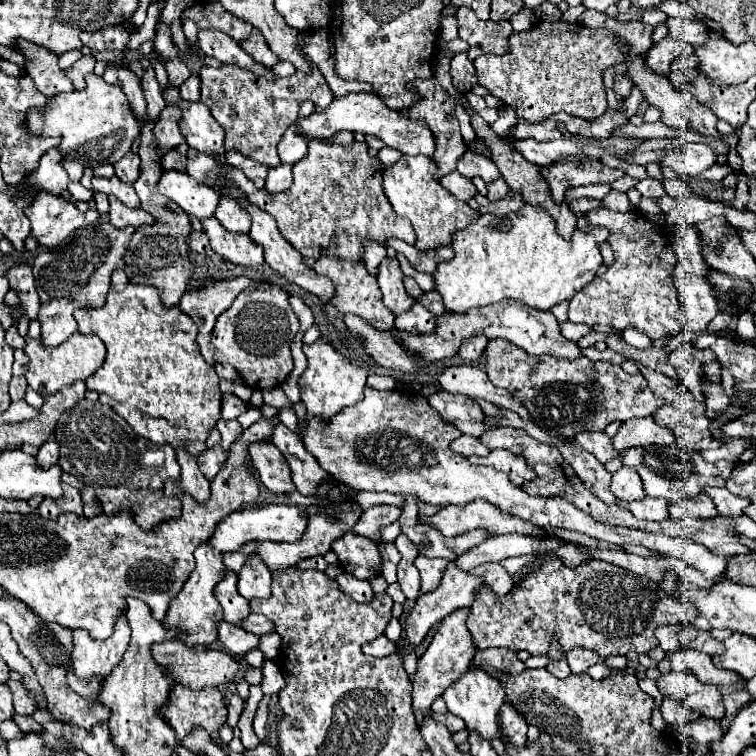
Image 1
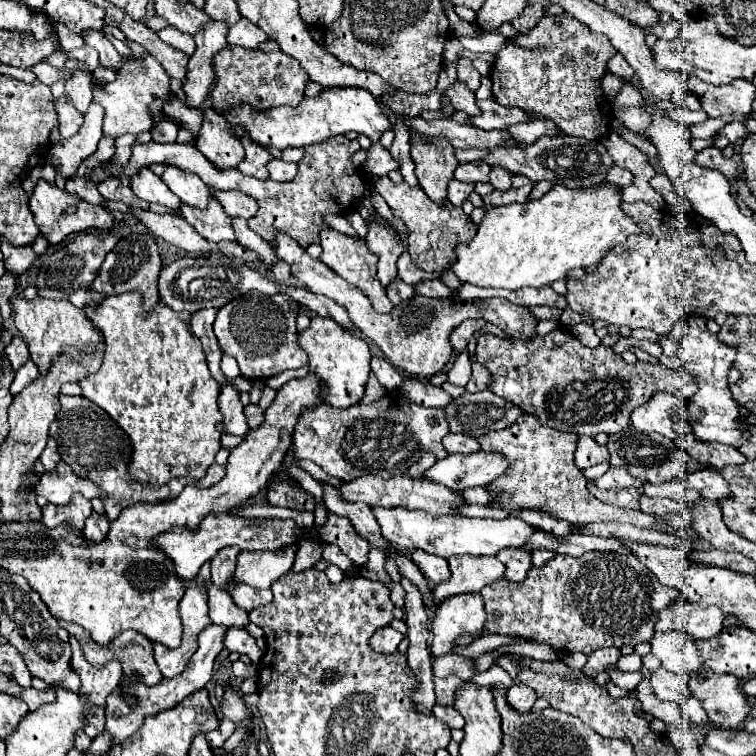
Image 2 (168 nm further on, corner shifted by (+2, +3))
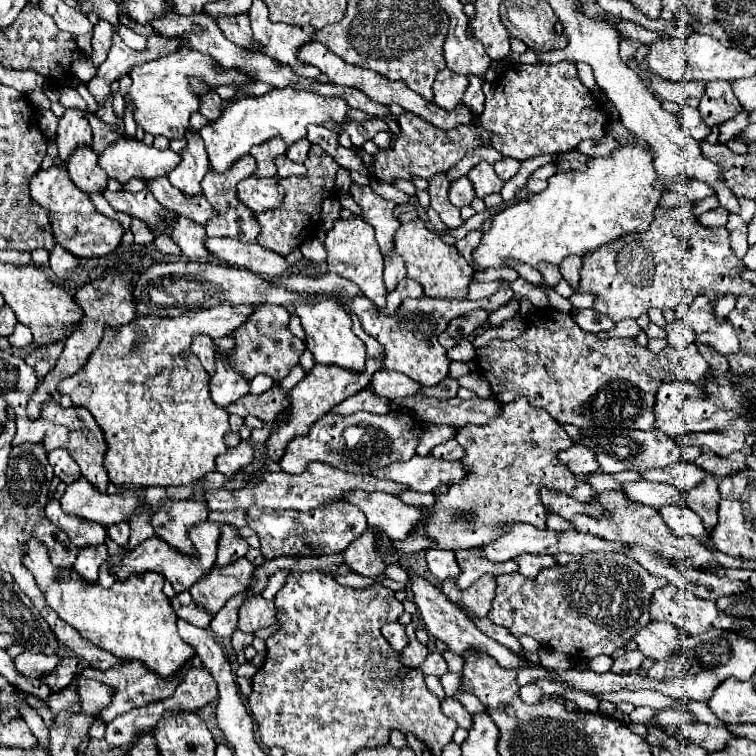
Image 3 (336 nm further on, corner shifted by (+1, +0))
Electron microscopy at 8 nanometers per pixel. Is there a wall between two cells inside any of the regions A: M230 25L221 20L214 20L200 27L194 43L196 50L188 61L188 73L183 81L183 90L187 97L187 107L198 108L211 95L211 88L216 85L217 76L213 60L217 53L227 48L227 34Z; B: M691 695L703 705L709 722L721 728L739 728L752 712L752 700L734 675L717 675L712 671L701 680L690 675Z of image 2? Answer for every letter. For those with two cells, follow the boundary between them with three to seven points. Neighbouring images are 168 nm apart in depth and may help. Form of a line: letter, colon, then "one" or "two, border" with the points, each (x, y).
A: one
B: one

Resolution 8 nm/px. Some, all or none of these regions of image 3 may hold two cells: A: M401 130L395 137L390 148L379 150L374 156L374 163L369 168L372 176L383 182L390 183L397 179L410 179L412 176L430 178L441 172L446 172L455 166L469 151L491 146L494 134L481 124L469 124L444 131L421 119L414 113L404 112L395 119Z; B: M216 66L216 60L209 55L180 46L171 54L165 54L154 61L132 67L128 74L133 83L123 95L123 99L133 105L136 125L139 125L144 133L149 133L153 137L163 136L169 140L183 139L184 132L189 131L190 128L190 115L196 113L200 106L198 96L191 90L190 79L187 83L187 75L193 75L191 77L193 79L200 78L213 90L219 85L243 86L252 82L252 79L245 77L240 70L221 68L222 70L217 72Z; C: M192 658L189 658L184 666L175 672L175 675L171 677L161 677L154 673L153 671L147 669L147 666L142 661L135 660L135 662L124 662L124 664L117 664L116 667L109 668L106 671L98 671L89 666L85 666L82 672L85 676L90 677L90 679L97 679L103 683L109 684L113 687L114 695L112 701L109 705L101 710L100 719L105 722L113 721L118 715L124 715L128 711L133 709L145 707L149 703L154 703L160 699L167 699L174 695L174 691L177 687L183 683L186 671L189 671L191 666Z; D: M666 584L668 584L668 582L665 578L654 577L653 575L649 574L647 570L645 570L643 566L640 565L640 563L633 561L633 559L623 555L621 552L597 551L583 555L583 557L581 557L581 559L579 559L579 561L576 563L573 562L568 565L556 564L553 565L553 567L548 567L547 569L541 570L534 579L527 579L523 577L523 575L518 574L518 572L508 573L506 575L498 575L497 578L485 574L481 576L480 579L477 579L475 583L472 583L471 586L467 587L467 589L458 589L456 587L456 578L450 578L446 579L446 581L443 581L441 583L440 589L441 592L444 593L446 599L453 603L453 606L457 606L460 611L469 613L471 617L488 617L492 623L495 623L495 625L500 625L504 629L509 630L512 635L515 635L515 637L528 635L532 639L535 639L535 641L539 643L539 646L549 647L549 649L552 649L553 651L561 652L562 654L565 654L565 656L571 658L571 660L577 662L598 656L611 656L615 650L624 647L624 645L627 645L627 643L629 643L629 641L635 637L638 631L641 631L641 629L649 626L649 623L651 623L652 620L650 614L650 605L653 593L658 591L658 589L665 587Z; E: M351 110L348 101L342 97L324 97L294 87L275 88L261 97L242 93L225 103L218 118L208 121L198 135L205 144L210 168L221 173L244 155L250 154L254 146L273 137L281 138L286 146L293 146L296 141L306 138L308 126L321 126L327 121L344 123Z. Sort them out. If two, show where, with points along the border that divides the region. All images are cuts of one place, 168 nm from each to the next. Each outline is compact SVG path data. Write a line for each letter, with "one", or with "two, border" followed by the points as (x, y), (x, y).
A: one
B: one
C: one
D: two, border (496, 578), (491, 607), (486, 614), (487, 616)
E: one

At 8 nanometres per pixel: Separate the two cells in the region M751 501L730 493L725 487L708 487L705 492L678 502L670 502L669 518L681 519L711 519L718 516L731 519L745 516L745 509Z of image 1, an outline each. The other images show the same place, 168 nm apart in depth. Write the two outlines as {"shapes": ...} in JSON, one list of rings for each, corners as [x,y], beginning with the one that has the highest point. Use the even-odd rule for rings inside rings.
{"shapes":[[[[708,487],[705,493],[714,500],[716,509],[718,509],[721,516],[731,519],[738,518],[738,516],[745,516],[745,509],[751,503],[749,499],[730,493],[725,487]]],[[[705,492],[693,496],[692,499],[684,499],[678,502],[670,502],[668,506],[669,518],[672,520],[681,519],[711,519],[721,516],[714,500]]]]}

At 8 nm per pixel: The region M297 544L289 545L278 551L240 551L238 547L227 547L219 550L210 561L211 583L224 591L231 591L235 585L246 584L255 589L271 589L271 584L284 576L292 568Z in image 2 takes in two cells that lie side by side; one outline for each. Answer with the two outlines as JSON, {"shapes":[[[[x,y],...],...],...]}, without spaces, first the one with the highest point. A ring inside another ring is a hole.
{"shapes":[[[[297,544],[278,551],[241,551],[232,575],[235,585],[246,584],[255,589],[271,589],[271,584],[292,568]]],[[[227,547],[219,550],[210,561],[211,583],[224,591],[231,591],[235,588],[232,582],[232,575],[236,569],[236,561],[240,549],[238,547]]]]}

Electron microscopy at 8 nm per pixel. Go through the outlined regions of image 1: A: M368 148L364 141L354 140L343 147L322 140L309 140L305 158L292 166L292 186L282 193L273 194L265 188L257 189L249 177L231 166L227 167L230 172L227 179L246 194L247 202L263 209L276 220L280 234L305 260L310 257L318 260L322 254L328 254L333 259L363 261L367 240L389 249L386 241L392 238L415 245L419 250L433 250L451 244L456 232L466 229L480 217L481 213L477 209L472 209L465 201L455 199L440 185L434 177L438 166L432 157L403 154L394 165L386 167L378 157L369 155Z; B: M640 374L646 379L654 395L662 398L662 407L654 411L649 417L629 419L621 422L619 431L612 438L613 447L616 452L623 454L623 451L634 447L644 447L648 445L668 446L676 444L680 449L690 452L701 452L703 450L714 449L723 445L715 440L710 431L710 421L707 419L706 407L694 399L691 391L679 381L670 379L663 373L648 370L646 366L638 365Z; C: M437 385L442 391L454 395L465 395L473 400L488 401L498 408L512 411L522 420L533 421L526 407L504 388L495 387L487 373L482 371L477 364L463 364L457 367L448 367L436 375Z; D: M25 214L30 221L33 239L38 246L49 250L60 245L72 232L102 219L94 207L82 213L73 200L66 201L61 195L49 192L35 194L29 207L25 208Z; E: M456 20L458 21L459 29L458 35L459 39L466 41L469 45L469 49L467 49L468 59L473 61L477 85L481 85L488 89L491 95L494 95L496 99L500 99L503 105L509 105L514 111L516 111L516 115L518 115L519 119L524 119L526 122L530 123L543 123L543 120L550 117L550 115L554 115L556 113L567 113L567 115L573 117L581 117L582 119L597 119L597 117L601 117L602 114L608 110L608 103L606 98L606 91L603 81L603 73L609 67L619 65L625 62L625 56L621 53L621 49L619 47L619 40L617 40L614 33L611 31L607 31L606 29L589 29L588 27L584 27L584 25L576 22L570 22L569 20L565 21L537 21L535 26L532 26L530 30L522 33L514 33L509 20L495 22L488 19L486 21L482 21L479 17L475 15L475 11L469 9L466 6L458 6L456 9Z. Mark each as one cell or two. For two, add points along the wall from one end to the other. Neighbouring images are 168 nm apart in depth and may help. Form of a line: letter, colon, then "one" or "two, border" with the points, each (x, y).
A: two, border (387, 167), (382, 174), (383, 193), (391, 208), (409, 221), (416, 239), (415, 244)
B: two, border (650, 416), (655, 422), (667, 427), (672, 432), (675, 443)
C: one
D: one
E: two, border (513, 32), (508, 37), (509, 50), (505, 54), (480, 54), (473, 62)

